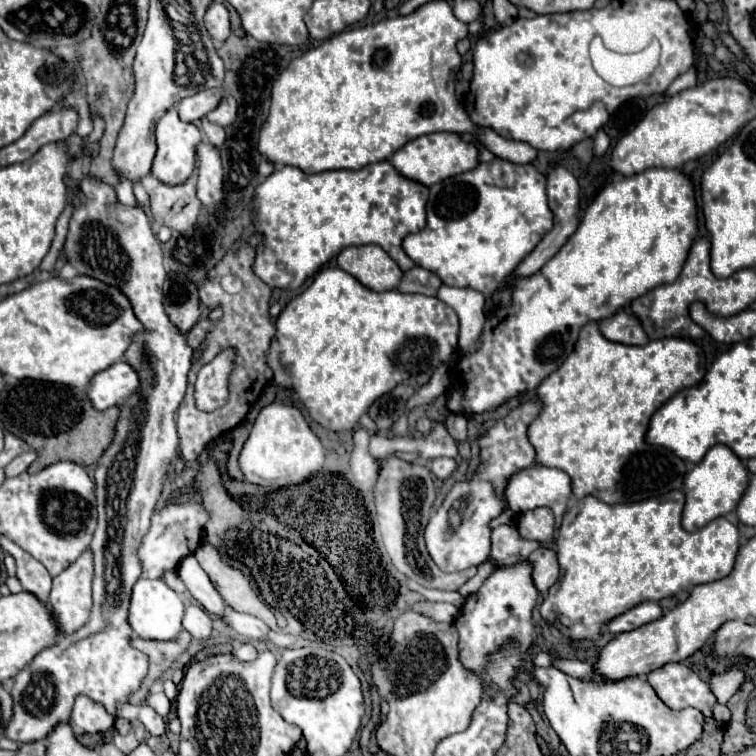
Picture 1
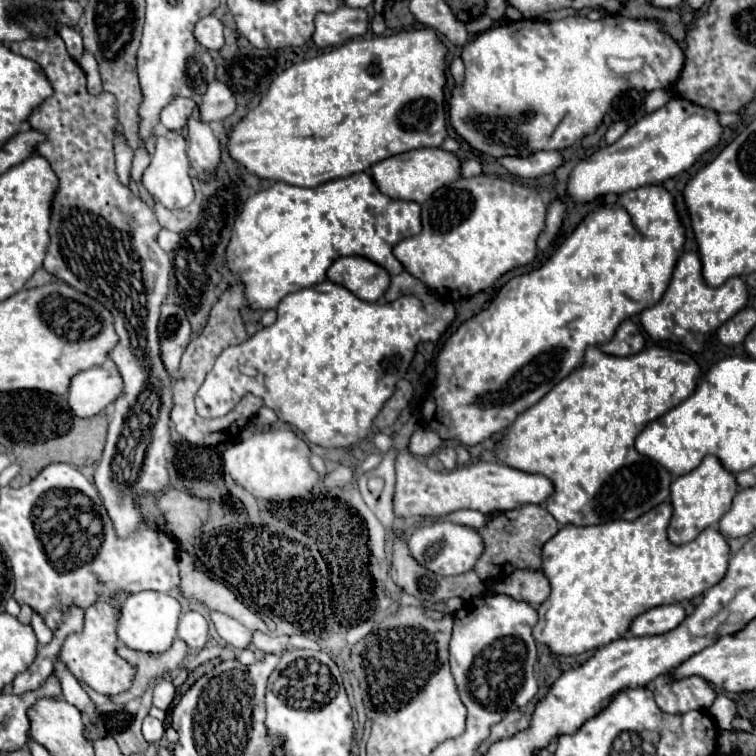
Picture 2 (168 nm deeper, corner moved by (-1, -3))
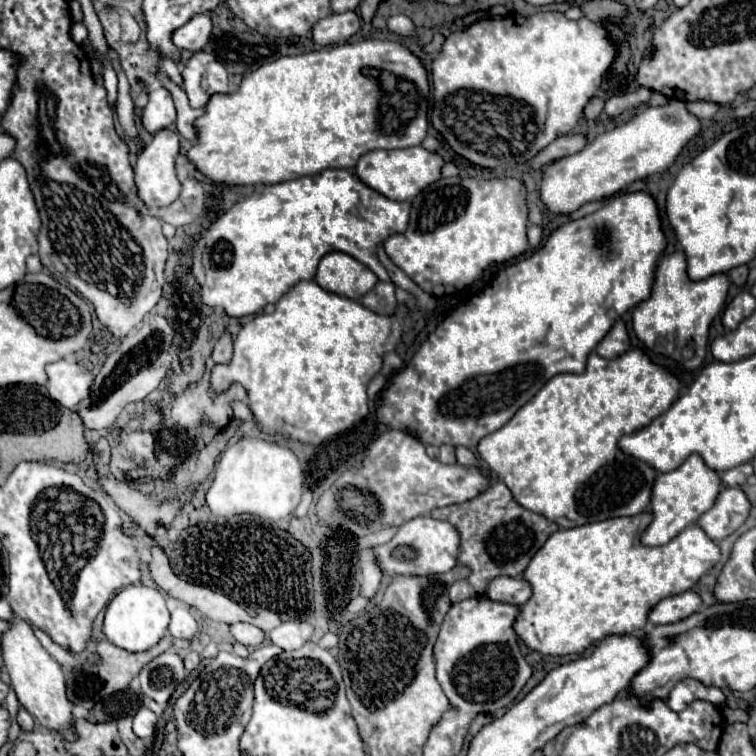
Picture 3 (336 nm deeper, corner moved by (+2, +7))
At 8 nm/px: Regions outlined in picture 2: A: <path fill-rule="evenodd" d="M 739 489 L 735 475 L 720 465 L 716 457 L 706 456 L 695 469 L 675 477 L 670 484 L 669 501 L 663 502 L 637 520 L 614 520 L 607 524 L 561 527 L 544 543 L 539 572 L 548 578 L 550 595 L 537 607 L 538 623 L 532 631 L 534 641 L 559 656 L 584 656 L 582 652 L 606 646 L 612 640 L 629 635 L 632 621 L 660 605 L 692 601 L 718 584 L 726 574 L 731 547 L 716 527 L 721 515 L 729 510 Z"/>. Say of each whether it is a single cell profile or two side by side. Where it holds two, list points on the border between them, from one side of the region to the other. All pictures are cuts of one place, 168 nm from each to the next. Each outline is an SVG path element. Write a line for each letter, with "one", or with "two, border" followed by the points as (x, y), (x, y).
A: two, border (669, 501), (671, 516), (666, 535), (673, 543), (683, 544), (703, 529), (715, 526)

